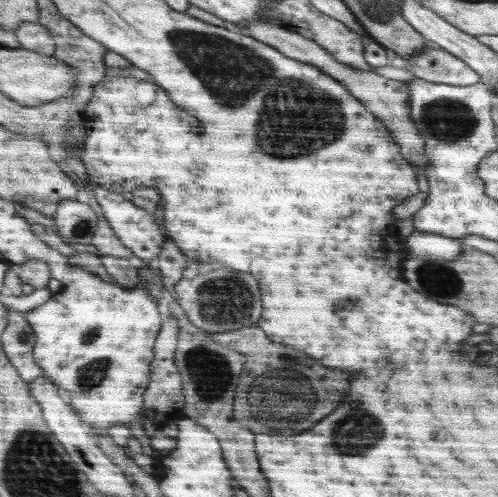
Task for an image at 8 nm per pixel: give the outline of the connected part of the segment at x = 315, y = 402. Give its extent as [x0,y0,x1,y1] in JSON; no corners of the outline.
[206,326,350,437]

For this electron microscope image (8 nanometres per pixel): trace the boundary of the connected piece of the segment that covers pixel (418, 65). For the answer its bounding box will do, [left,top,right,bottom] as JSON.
[398,40,481,85]

